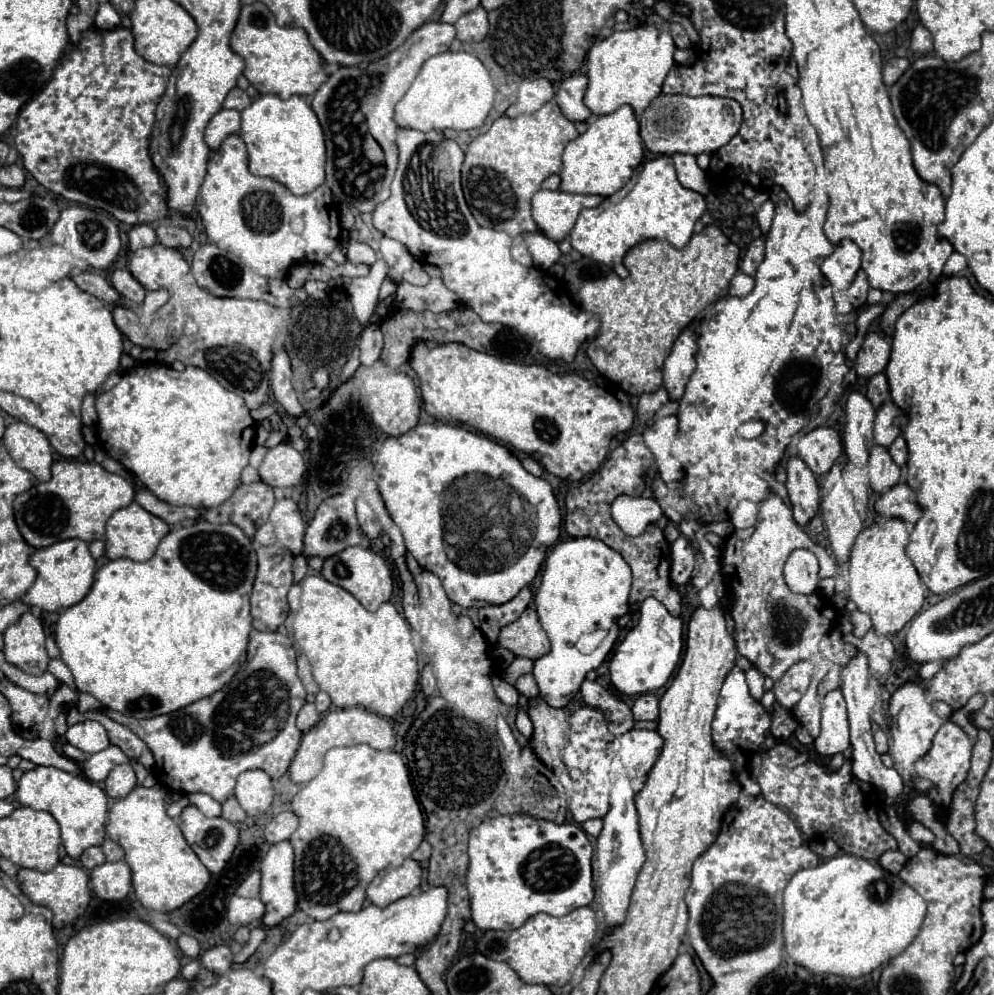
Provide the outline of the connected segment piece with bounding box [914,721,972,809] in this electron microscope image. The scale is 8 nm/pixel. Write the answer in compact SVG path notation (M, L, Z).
M946 721L940 727L940 731L936 733L932 749L916 761L916 765L914 765L916 777L932 781L932 787L926 791L926 795L938 809L948 809L956 787L966 779L968 769L970 769L970 755L972 755L972 743L970 743L968 735L958 725Z

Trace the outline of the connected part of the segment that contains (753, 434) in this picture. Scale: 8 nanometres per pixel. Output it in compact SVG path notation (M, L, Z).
M747 421L738 425L736 433L742 437L742 443L746 443L747 439L758 438L764 432L764 429L765 425L762 421Z

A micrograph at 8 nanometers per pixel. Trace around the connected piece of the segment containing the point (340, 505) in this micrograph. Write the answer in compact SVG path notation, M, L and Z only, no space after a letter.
M342 493L330 499L324 499L314 515L314 519L310 521L308 529L306 529L306 537L304 537L304 557L310 555L318 555L318 557L330 557L336 555L338 551L344 551L346 547L352 545L360 545L360 547L370 547L370 539L362 533L358 519L356 519L356 511L354 511L354 495L352 493Z

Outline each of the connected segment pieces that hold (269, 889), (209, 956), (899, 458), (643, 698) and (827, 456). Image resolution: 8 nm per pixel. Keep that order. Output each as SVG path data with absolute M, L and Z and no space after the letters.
M288 841L272 845L264 859L260 859L260 901L266 905L264 927L276 927L296 913L294 861L294 849Z
M225 945L214 947L214 949L208 949L204 955L202 955L202 965L210 971L214 971L216 975L222 975L231 968L232 954L229 951L229 947Z
M898 437L892 445L890 445L890 455L892 455L892 459L894 459L894 463L898 465L898 467L904 467L906 465L906 459L908 459L908 451L906 451L906 441L904 441L904 437Z
M652 693L640 695L632 705L632 713L636 721L656 721L658 719L658 699Z
M818 427L798 439L796 451L798 451L798 457L808 465L808 469L820 477L828 473L834 461L840 457L842 445L834 429Z

